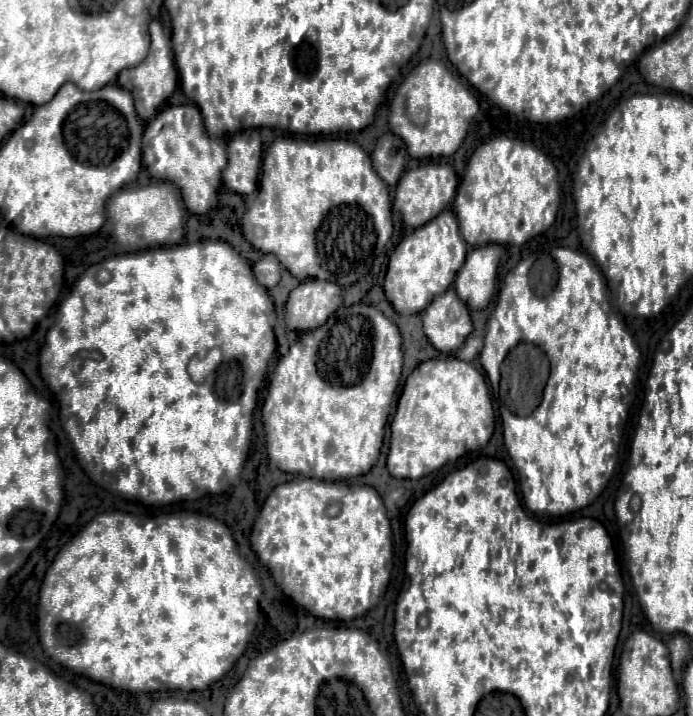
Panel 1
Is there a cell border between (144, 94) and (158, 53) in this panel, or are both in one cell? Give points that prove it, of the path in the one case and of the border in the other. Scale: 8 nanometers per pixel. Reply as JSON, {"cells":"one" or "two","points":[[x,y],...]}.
{"cells":"one","points":[[147,87],[158,76]]}

